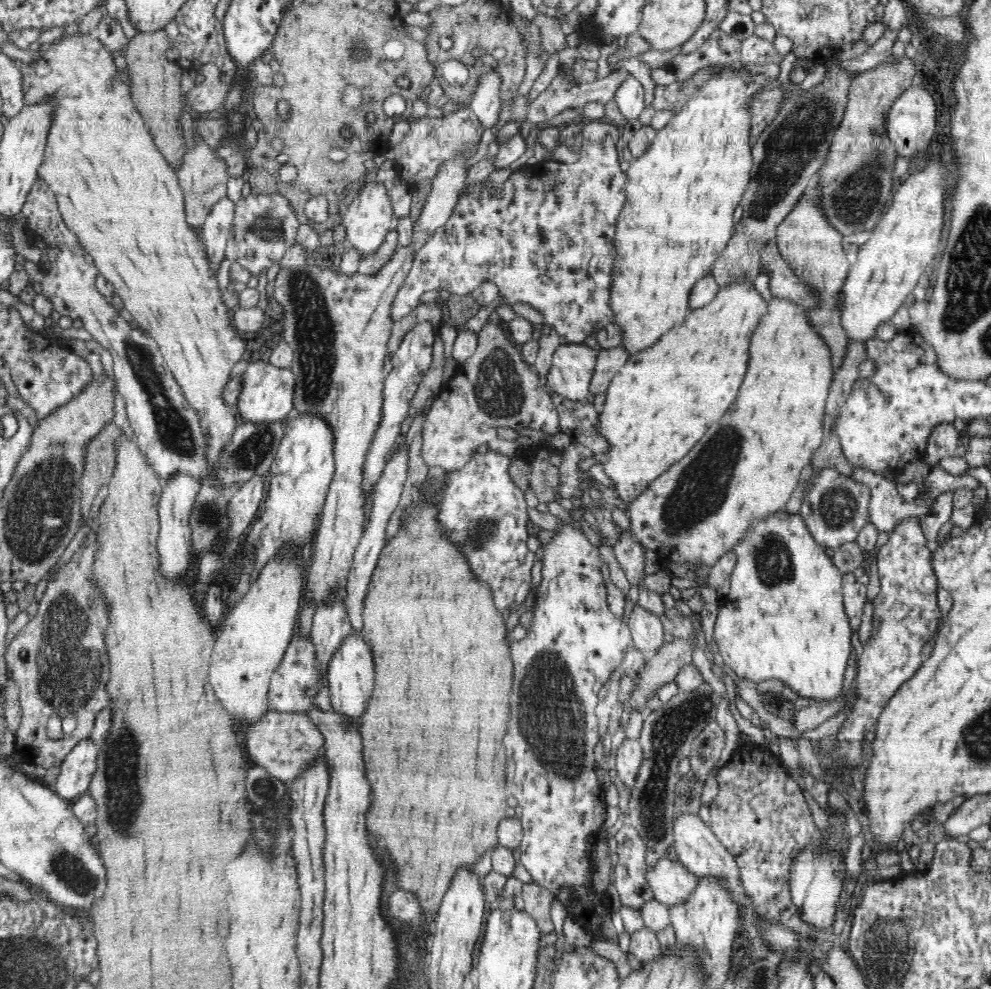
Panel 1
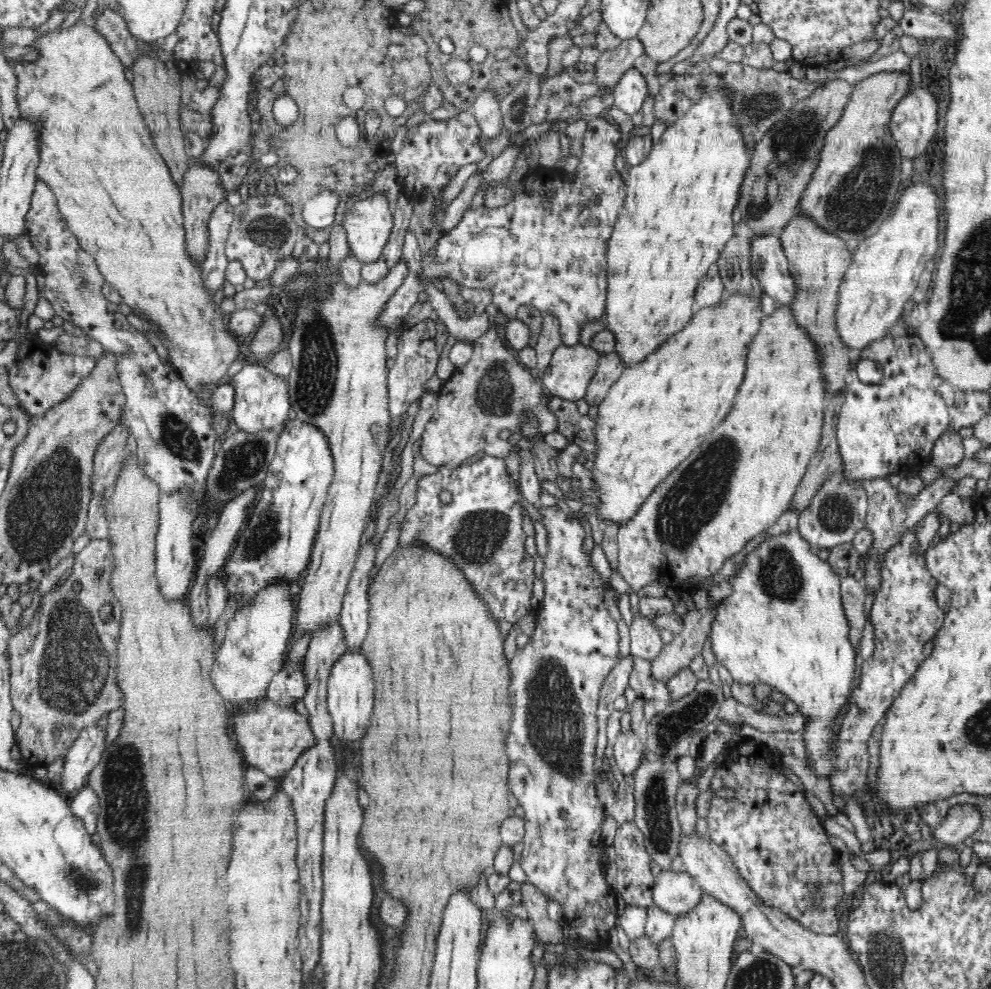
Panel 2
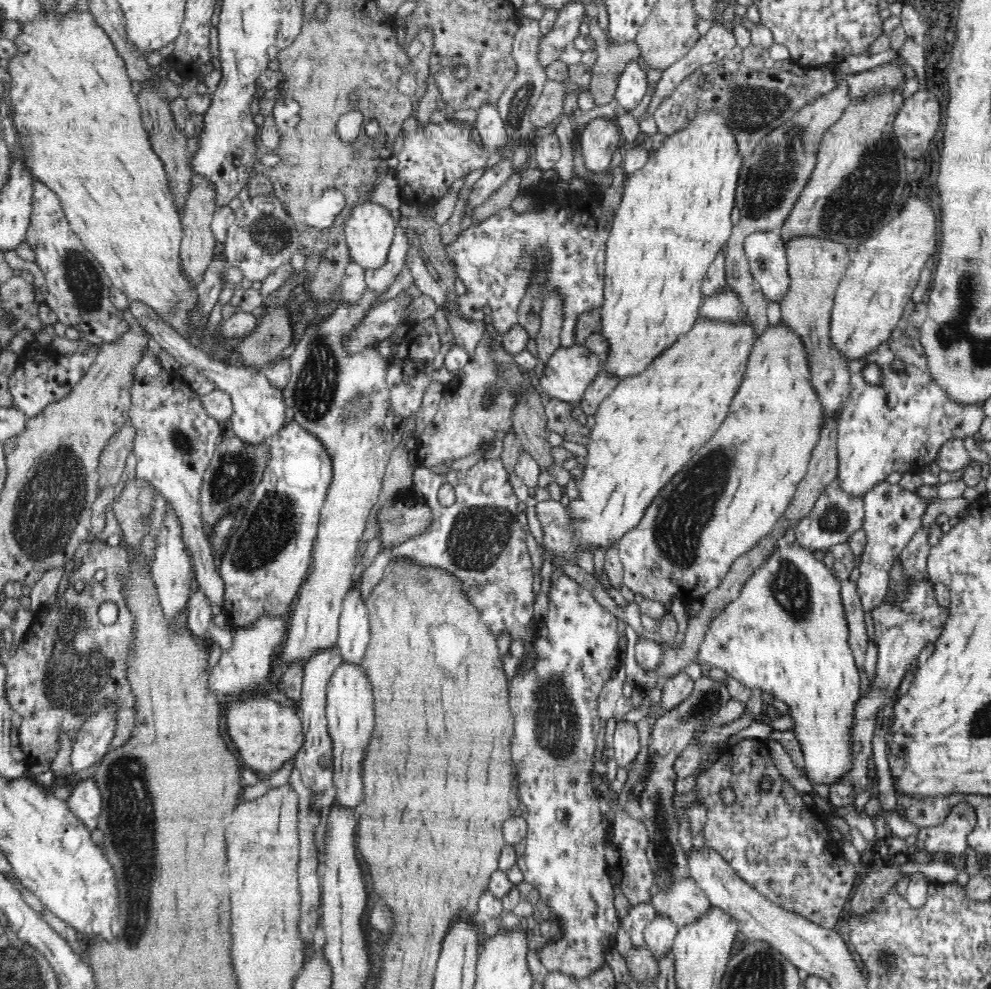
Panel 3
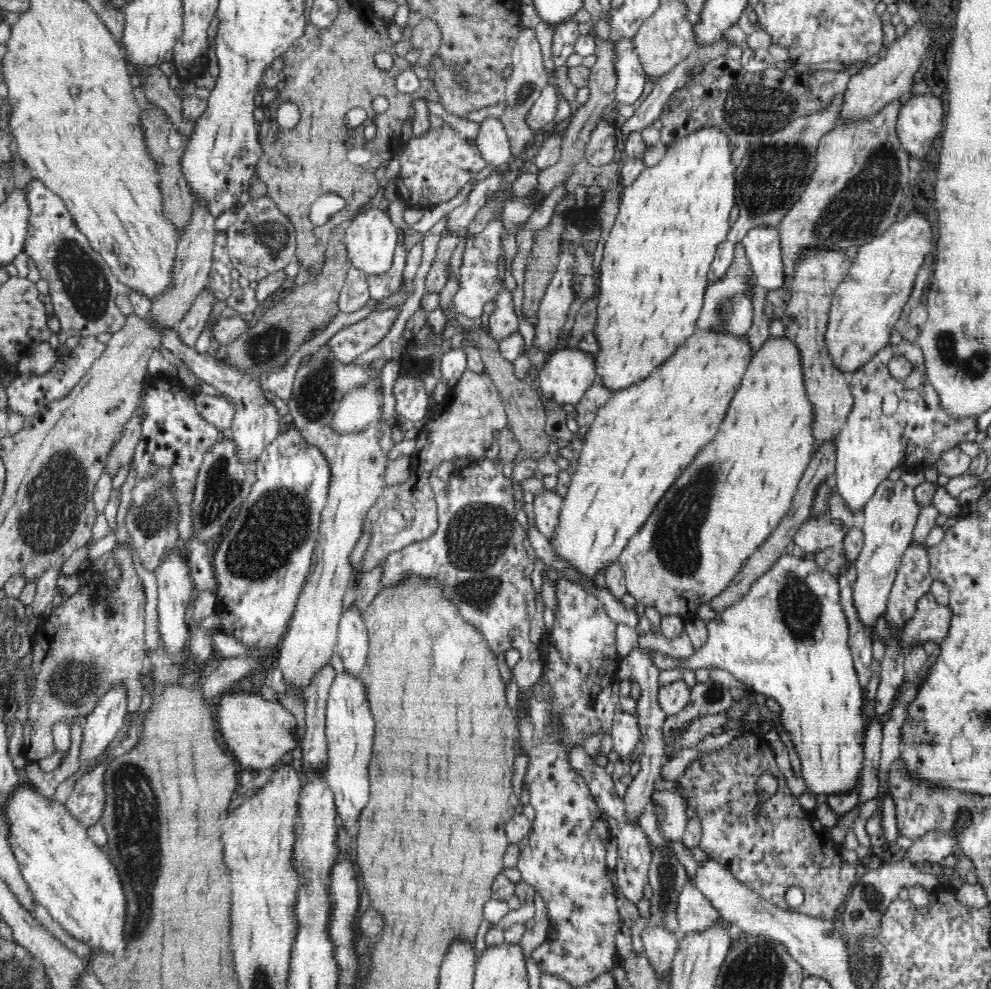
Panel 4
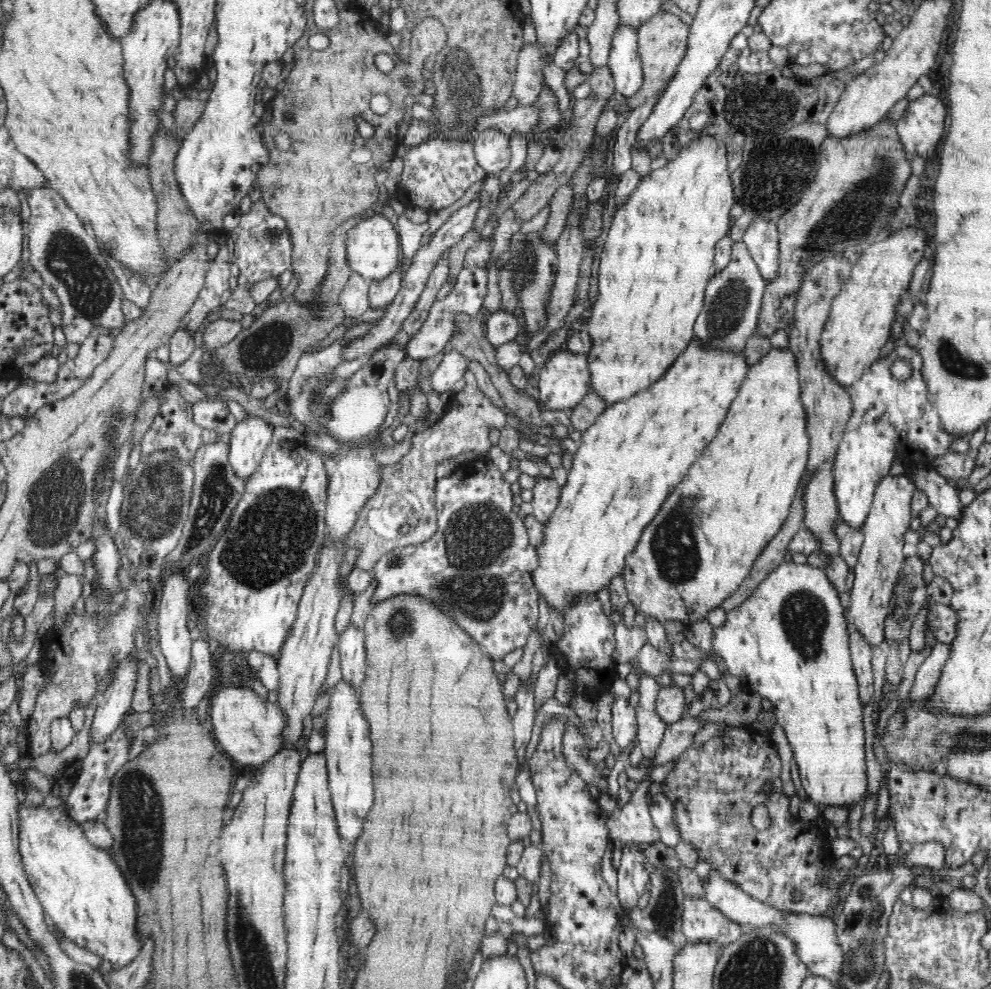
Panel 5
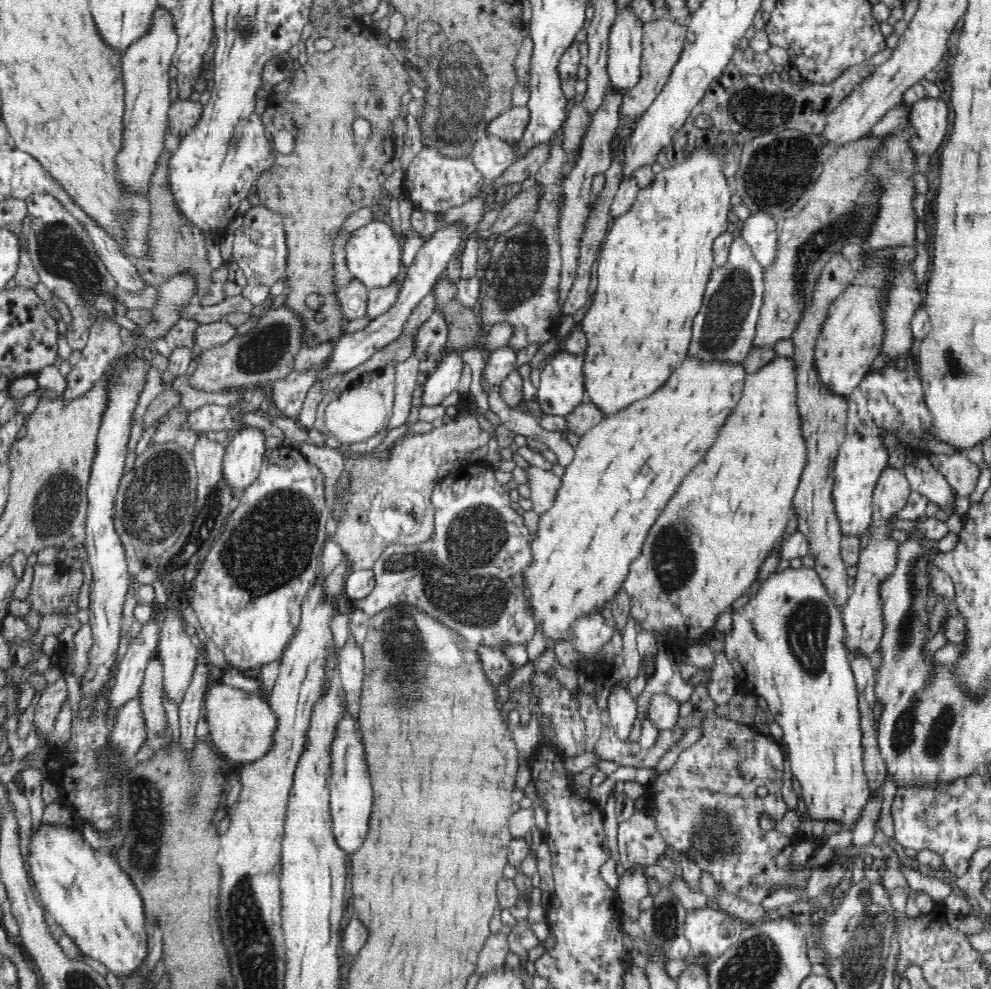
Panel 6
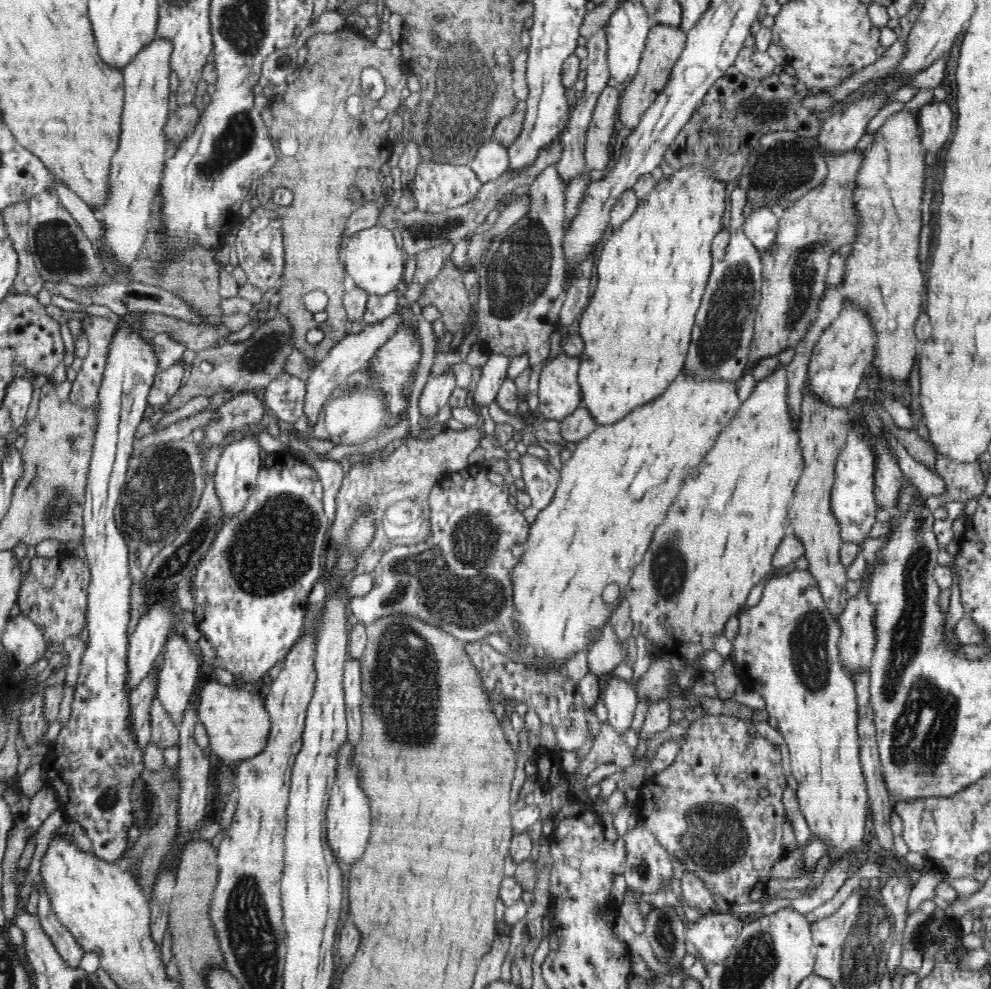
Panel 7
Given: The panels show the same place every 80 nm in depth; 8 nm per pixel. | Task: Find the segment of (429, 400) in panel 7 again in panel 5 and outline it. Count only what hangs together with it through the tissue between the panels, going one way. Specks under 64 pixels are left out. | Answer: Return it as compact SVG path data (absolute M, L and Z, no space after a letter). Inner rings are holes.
M445 350L442 361L431 375L430 387L439 394L452 390L456 381L460 380L467 371L469 361L458 351Z

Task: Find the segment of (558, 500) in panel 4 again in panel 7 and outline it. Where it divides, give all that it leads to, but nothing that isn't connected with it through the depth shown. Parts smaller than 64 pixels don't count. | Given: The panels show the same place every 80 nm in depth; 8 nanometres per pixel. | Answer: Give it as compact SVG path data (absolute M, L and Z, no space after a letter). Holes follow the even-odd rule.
M527 453L521 456L519 462L522 465L525 490L532 498L531 506L539 511L544 510L554 499L560 473L548 461L542 462L540 458Z

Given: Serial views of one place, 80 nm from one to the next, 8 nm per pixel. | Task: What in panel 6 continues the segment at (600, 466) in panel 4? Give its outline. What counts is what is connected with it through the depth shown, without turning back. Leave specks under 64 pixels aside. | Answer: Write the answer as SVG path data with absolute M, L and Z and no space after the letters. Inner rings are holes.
M684 358L680 366L674 368L672 376L668 378L668 382L658 388L654 394L650 394L650 398L642 398L638 402L632 402L628 408L620 409L611 415L606 415L598 425L590 427L579 439L575 448L575 456L572 463L566 467L566 473L561 478L561 486L558 490L554 505L550 510L546 510L544 514L540 514L539 526L537 534L534 535L530 543L530 551L532 551L532 562L528 568L524 568L524 586L527 592L527 600L531 606L536 627L541 624L545 641L547 638L556 640L563 638L571 642L571 628L573 622L578 618L583 618L584 615L600 611L605 607L605 604L612 602L612 598L616 596L616 592L623 588L623 582L629 571L630 563L638 558L640 550L642 550L642 542L646 540L648 528L654 524L654 520L658 518L658 514L664 510L666 502L674 496L676 488L680 486L680 482L684 480L684 476L700 462L700 458L706 454L706 451L712 446L716 440L721 426L726 422L730 413L738 404L739 398L742 396L743 384L745 383L746 371L740 363L732 364L730 361L714 362L714 366L706 366L704 362L700 362L698 358Z

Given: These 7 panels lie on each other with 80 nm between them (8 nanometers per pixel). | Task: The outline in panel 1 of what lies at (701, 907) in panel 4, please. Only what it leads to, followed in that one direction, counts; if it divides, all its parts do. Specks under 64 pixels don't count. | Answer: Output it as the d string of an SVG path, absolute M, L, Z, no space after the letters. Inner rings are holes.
M668 855L655 857L654 868L648 867L645 874L653 898L670 908L683 903L694 887L697 878L678 860L671 860Z

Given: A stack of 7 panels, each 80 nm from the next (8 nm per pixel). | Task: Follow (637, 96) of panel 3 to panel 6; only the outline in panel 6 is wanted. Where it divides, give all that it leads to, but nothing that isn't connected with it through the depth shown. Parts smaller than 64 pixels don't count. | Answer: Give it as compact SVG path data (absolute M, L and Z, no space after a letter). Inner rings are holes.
M628 8L620 10L609 35L607 71L612 89L628 91L640 80L644 23Z

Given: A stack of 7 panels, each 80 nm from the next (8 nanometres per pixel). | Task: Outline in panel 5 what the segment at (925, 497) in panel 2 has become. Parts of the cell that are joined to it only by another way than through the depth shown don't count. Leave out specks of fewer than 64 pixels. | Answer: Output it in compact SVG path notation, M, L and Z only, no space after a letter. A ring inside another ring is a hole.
M888 474L878 484L868 518L861 531L864 541L857 563L852 567L855 574L852 590L849 592L850 605L845 611L847 628L862 633L864 640L873 647L885 641L885 620L889 613L889 601L893 596L895 582L905 561L902 548L904 534L908 532L913 514L910 513L915 485L906 476Z

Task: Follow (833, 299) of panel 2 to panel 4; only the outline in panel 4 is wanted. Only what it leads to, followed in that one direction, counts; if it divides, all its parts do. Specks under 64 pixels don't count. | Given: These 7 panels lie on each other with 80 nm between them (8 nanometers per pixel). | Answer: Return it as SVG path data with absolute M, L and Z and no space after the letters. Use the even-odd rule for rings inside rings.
M814 249L802 253L801 256L802 258L796 262L796 268L794 268L791 278L791 295L781 321L785 328L785 336L792 340L800 351L806 395L814 409L812 433L814 433L815 451L817 446L824 441L835 442L853 403L849 385L850 377L836 367L824 341L836 287L848 274L852 260L846 255L845 249Z

